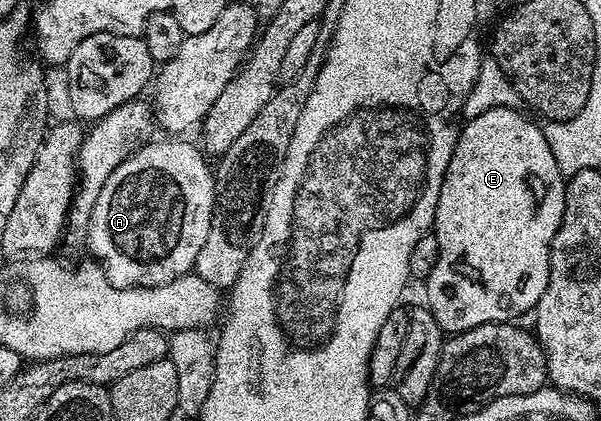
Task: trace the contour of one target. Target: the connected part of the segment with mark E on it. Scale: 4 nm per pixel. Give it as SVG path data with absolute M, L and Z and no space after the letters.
M497 107L488 109L488 113L480 113L480 117L472 117L461 124L458 140L452 153L452 161L448 161L448 169L442 178L440 185L440 197L436 201L436 213L434 214L434 226L432 234L438 242L438 260L432 269L432 273L426 276L426 299L430 312L436 317L443 332L457 333L467 331L480 325L489 323L508 323L517 320L517 315L533 312L538 306L540 297L544 297L544 289L548 285L548 273L550 272L550 246L552 237L556 237L556 229L564 217L566 208L566 185L560 165L556 165L556 157L552 157L552 149L546 140L545 130L537 127L530 119L521 115L521 110L511 107Z

